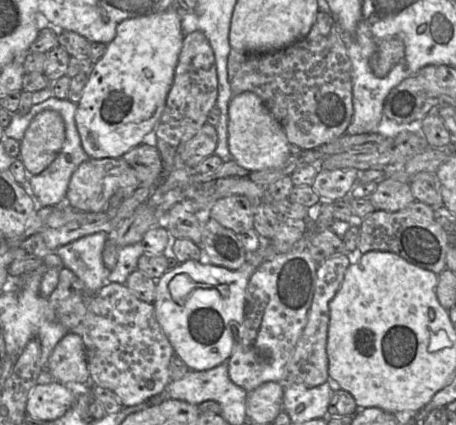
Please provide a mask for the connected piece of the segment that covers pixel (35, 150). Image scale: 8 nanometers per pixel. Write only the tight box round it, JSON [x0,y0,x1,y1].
[18,110,65,175]

